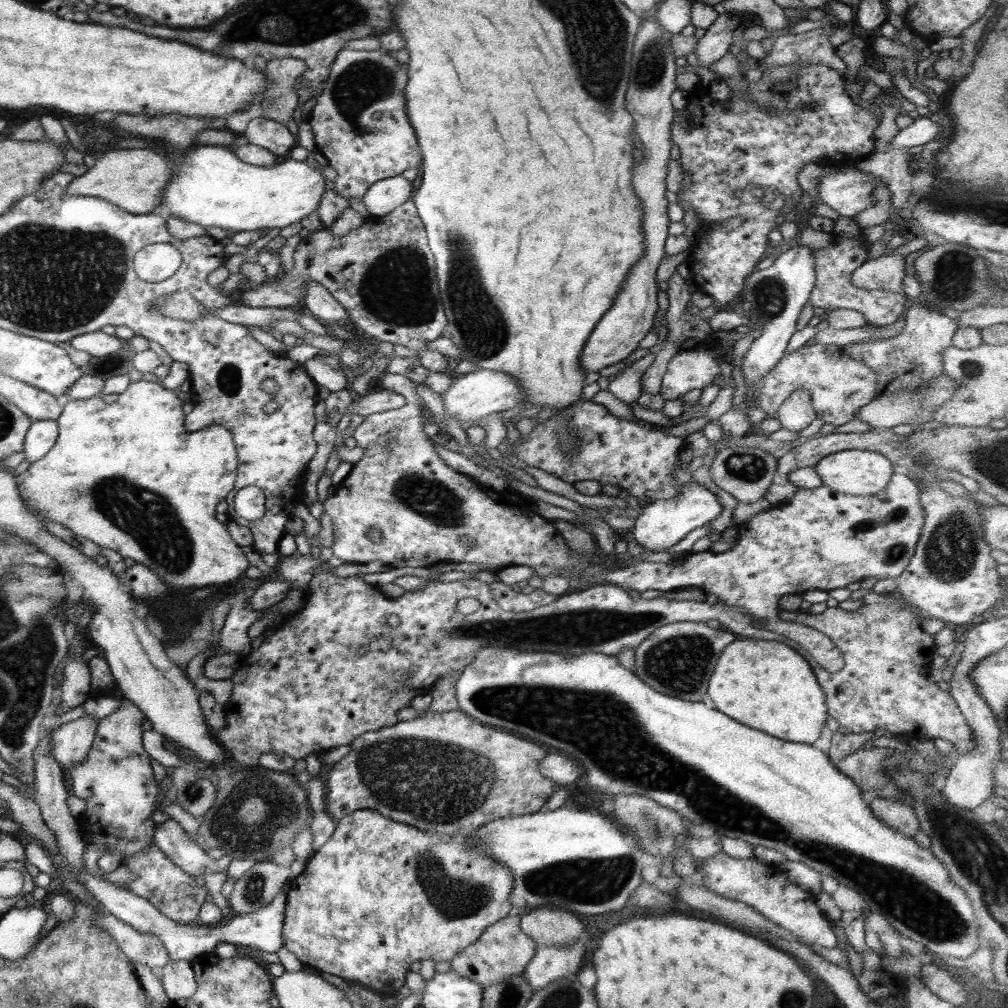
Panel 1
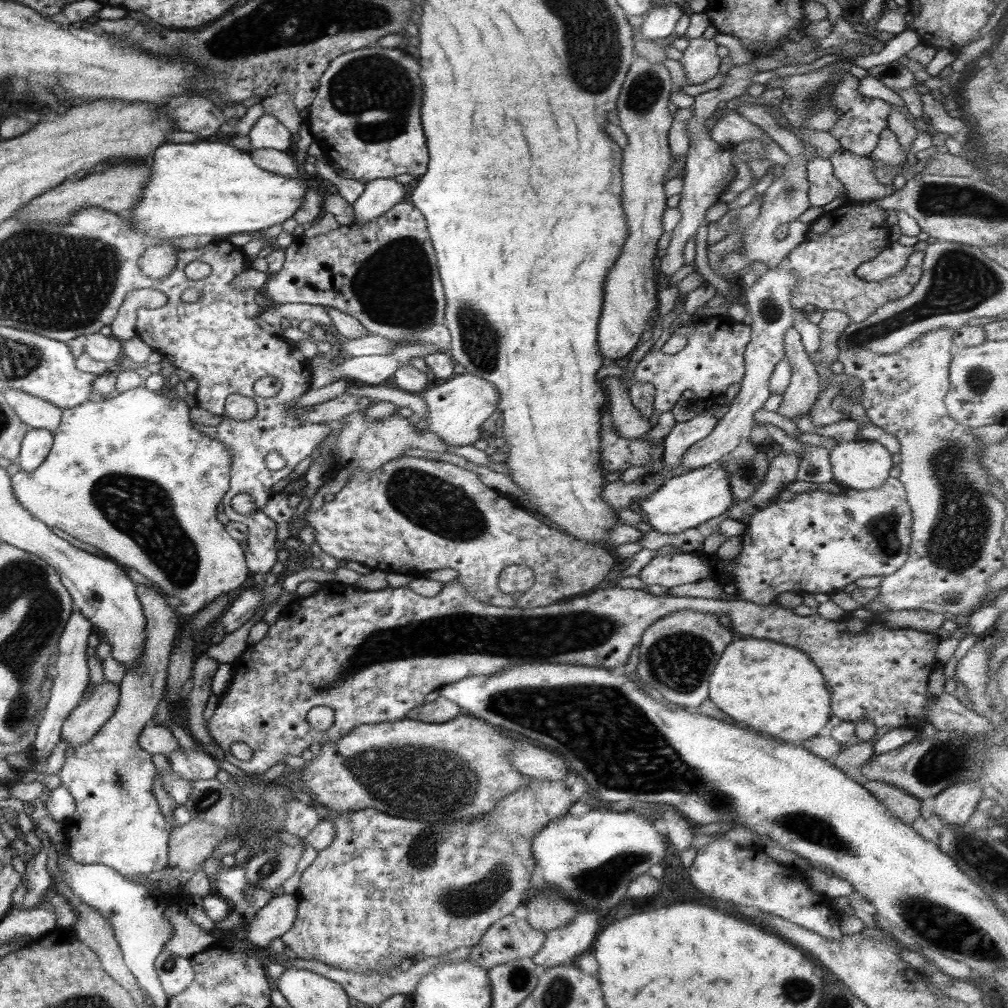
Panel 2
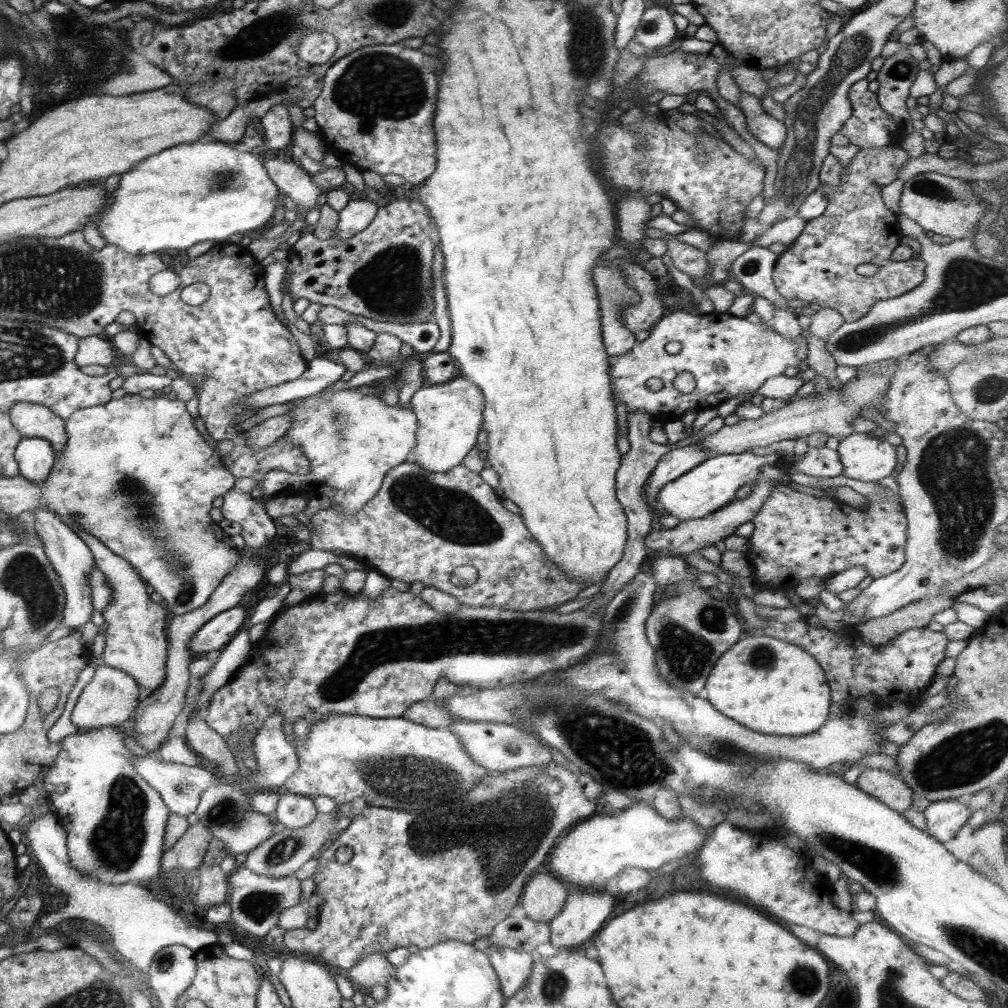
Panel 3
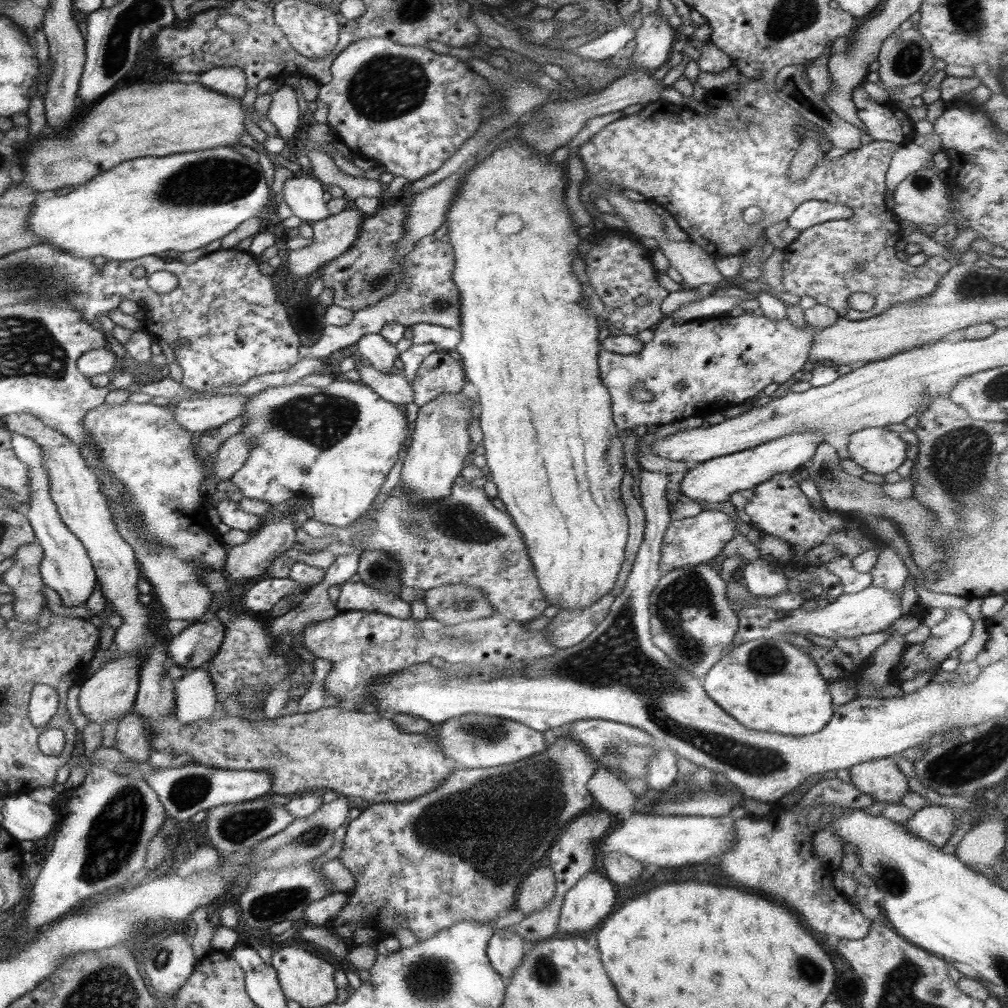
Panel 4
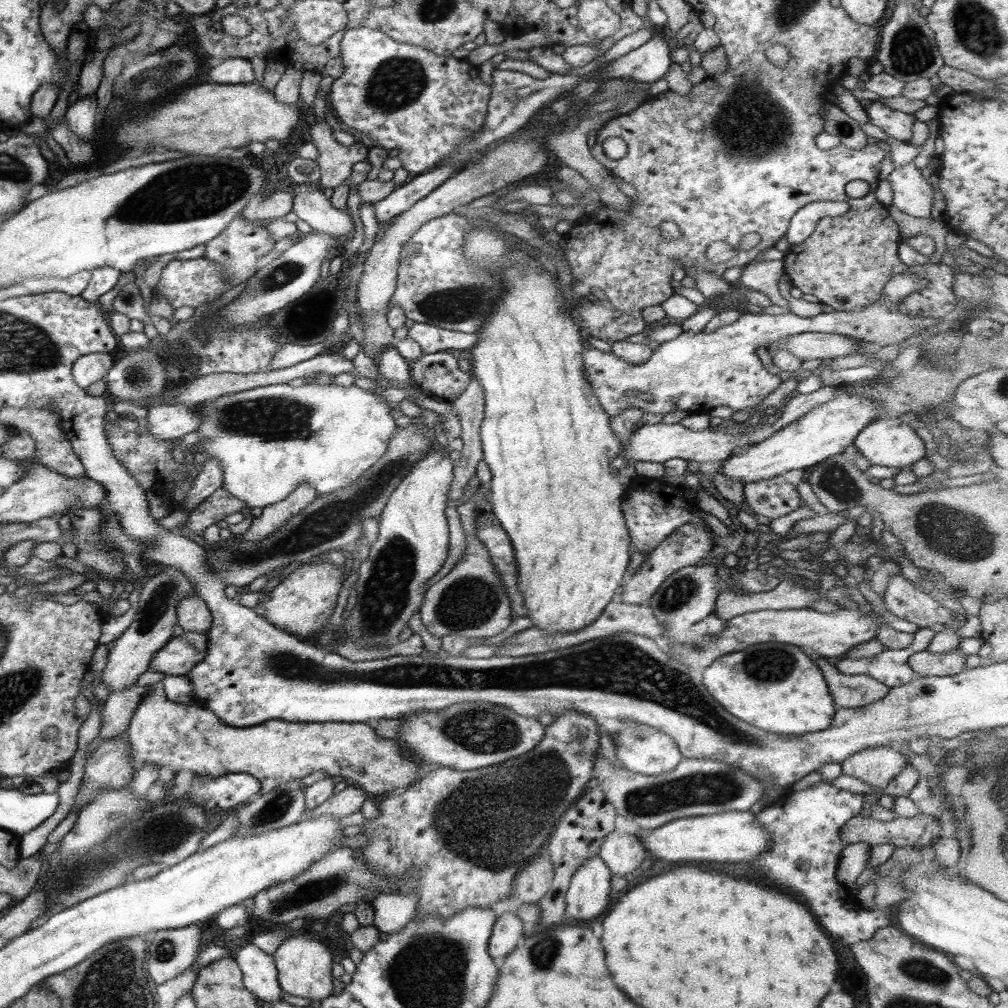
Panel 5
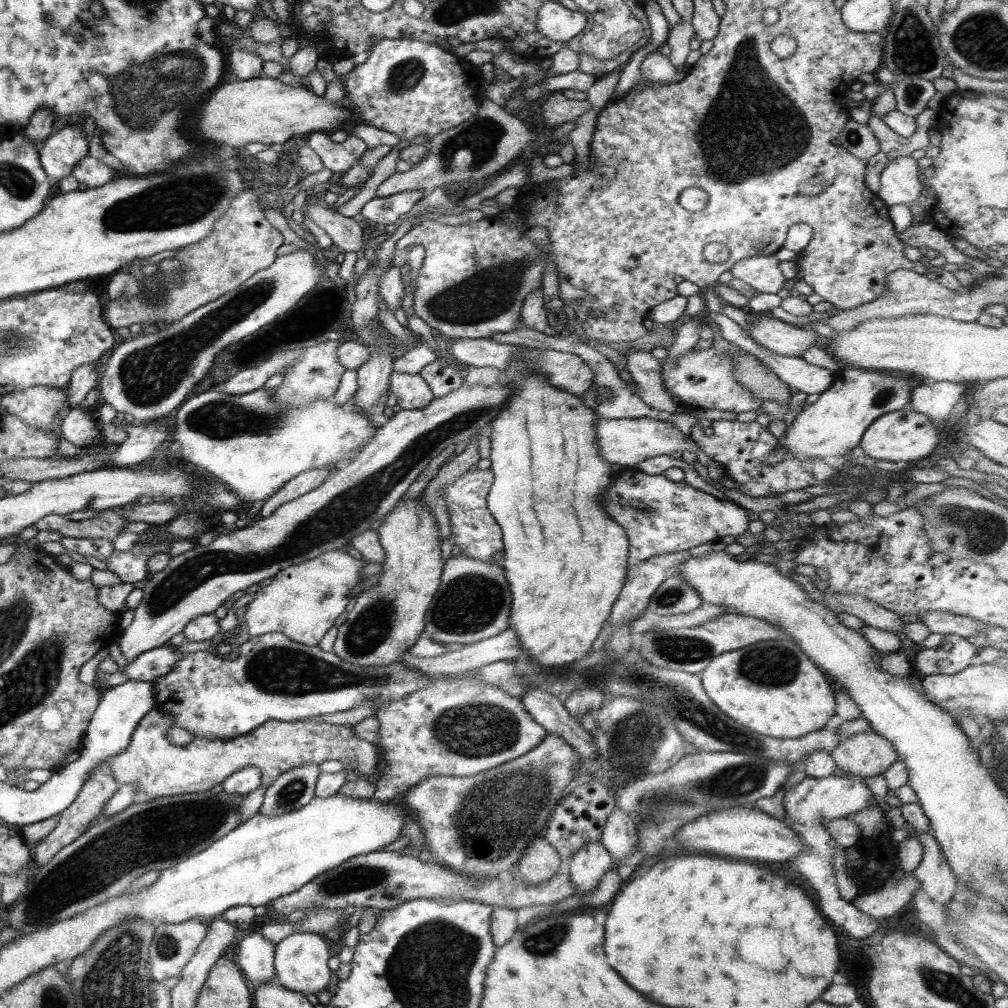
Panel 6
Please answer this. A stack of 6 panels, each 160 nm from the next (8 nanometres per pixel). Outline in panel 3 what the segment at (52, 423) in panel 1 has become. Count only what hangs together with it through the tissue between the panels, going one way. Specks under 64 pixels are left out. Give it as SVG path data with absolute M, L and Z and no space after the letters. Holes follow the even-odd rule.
M21 437L15 450L19 474L35 483L43 483L50 474L56 452L49 440Z

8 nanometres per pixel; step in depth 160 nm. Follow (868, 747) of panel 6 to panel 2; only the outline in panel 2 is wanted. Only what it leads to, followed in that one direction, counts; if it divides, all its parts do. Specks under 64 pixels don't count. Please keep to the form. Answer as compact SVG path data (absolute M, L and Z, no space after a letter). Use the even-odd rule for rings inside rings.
M869 780L863 786L867 792L875 796L886 808L893 812L902 822L912 825L925 811L921 807L921 800L880 780Z

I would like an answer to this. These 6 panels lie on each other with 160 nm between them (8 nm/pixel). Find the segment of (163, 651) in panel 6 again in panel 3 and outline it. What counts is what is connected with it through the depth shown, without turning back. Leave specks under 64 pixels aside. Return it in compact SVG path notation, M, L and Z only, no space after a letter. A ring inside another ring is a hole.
M239 605L213 616L194 633L189 642L191 648L189 651L192 651L194 656L198 656L222 649L232 640L232 636L236 634L236 630L242 626L244 620L246 620L246 612Z

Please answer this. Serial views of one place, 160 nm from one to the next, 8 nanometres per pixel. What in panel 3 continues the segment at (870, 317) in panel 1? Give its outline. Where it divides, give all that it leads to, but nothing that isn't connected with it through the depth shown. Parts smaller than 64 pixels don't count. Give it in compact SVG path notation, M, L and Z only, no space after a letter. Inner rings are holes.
M896 144L862 148L842 171L838 187L819 183L815 191L822 191L828 199L824 214L805 224L800 238L792 243L792 250L788 250L788 272L784 270L784 280L773 280L776 291L784 299L815 302L822 308L840 312L845 322L855 322L866 316L879 300L903 296L926 280L926 264L921 260L892 261L892 252L901 245L904 234L895 209L889 209L881 195L887 184L898 182L899 168L909 157ZM796 262L800 262L800 266L794 266ZM865 263L878 266L874 277L856 273L856 266Z

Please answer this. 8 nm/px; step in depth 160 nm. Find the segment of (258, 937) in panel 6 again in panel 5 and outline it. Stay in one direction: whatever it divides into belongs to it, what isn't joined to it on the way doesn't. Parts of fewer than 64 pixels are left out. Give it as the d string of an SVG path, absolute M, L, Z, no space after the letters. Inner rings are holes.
M248 944L236 953L236 962L243 972L243 985L259 1002L281 1000L281 986L273 955Z

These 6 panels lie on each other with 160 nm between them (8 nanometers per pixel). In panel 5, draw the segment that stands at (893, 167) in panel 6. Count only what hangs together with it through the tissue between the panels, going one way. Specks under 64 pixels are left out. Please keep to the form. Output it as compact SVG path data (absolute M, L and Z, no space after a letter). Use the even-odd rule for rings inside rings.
M914 162L895 168L887 177L898 210L916 218L930 218L935 188L924 179L922 169Z

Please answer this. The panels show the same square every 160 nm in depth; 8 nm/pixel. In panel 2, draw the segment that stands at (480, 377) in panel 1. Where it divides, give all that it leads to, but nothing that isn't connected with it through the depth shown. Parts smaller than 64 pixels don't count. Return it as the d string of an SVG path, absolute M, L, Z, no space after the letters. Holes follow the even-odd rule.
M466 372L454 375L444 384L428 388L419 395L428 407L429 431L438 435L447 447L473 445L476 440L482 438L480 429L491 424L498 405L498 392L494 385Z

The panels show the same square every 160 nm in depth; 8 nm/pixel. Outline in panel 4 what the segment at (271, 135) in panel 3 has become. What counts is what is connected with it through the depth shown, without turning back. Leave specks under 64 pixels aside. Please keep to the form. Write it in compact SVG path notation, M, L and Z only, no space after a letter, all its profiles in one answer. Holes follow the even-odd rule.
M287 81L280 83L280 88L271 94L271 103L267 119L277 128L278 136L287 141L292 138L298 125L302 123L299 91L295 91Z

